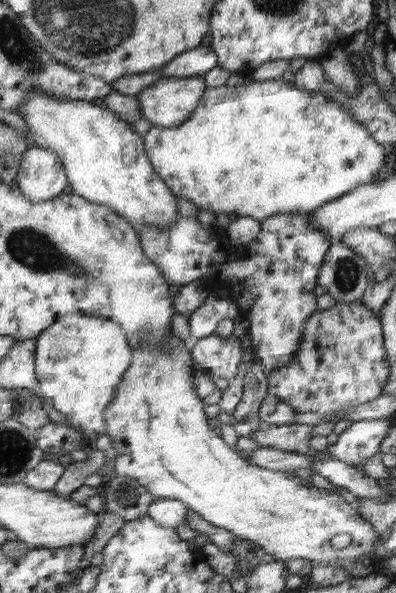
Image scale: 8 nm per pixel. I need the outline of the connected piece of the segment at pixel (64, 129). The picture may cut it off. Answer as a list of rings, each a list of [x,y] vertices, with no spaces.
[[[30,87],[30,93],[26,93],[26,101],[22,101],[20,106],[20,116],[24,118],[32,134],[34,145],[54,151],[61,159],[74,194],[94,204],[110,207],[137,230],[141,229],[142,225],[167,228],[177,220],[178,197],[154,170],[149,154],[146,153],[145,139],[132,130],[131,123],[118,117],[116,111],[93,104],[92,101],[60,99],[44,93],[40,87]]]

